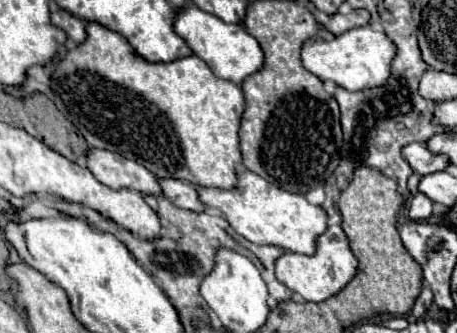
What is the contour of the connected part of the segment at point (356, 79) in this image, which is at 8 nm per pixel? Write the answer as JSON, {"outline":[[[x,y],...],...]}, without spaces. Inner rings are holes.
{"outline":[[[357,27],[331,41],[307,41],[301,51],[301,61],[303,67],[317,75],[321,81],[333,81],[347,91],[361,91],[385,85],[385,81],[391,77],[391,61],[395,53],[397,49],[385,33],[373,31],[371,27]]]}

